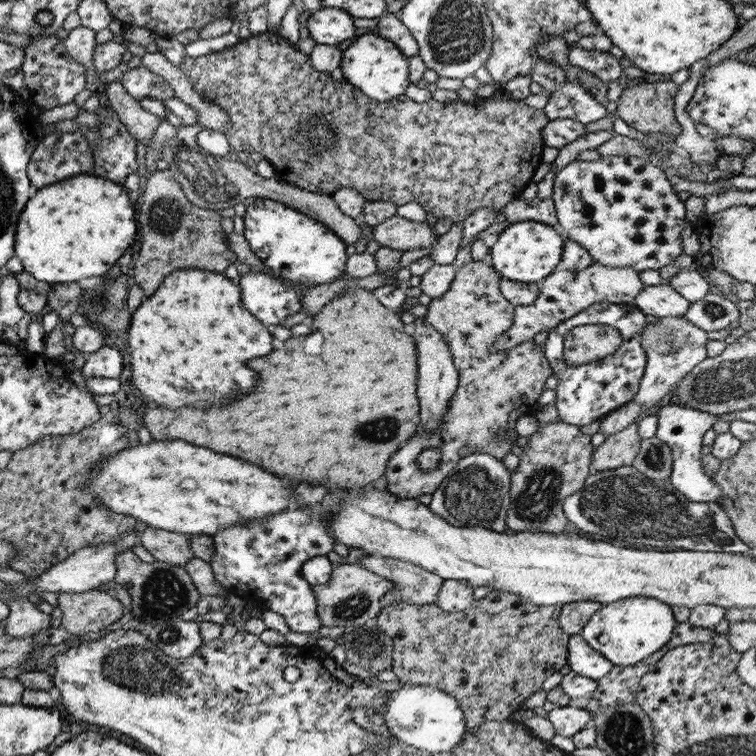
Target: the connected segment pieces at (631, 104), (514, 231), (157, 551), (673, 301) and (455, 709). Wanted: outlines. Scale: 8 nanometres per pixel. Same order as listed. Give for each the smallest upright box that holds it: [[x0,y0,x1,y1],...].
[[615,80,682,137],[489,221,564,283],[138,527,194,567],[632,282,690,318],[382,684,467,752]]

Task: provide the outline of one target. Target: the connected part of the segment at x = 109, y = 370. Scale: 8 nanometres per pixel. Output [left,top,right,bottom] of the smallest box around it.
[80,345,121,379]

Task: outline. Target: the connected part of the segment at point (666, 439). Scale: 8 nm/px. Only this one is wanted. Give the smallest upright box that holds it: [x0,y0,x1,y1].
[654,402,721,502]

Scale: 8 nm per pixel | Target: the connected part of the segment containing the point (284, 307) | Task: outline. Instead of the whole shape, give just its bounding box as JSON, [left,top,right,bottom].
[237,271,303,329]

